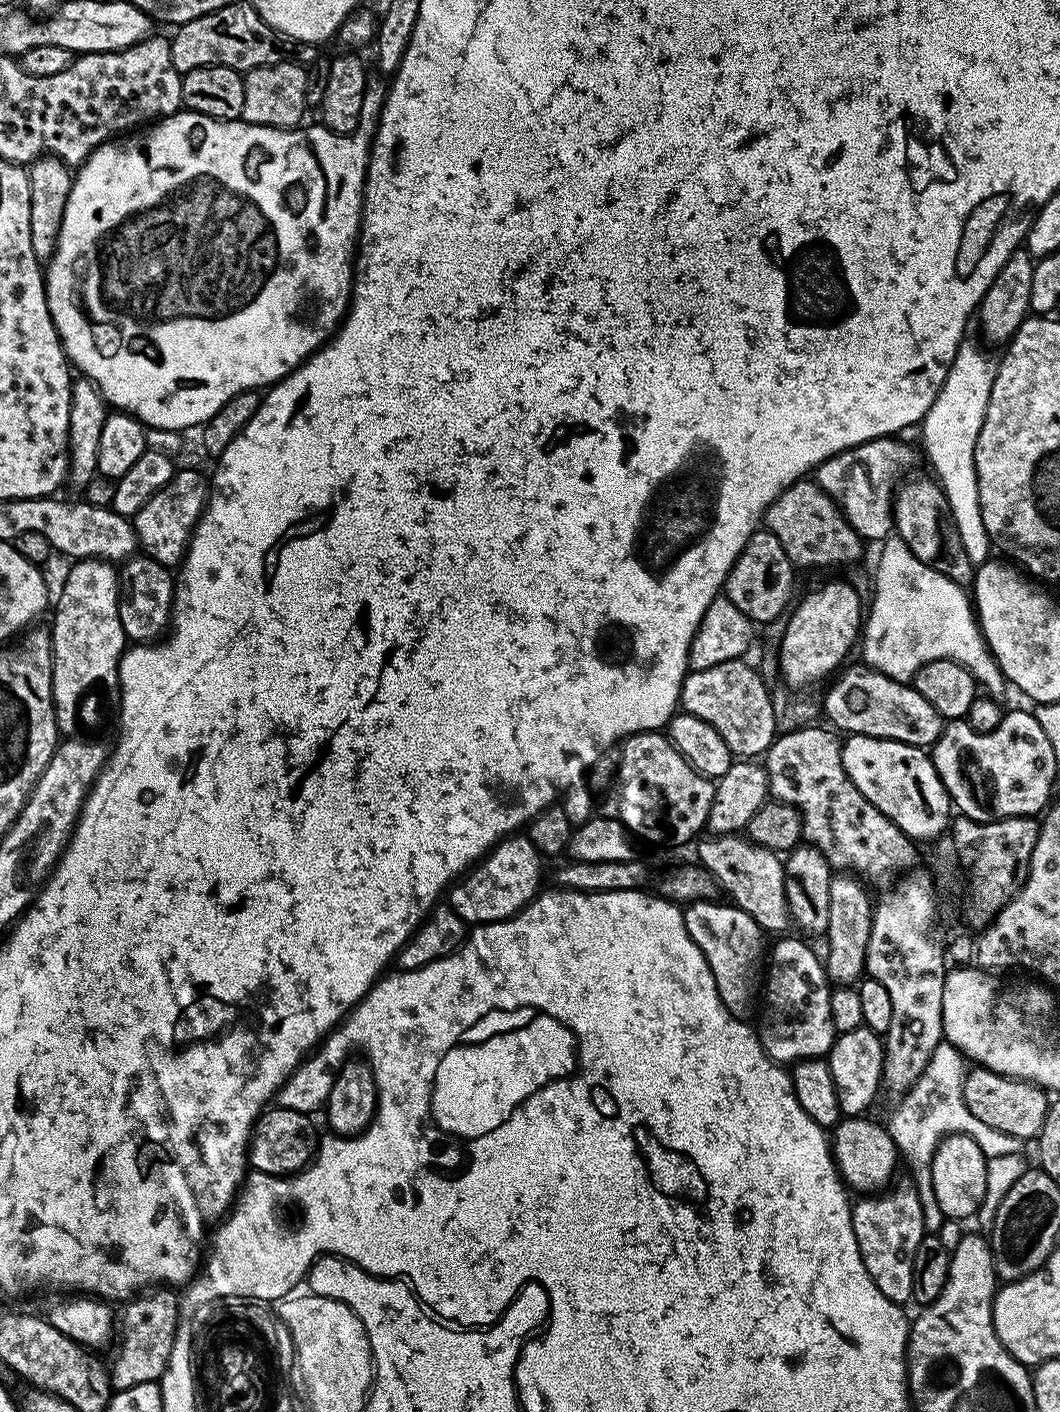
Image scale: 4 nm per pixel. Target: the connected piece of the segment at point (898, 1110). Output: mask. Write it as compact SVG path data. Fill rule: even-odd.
M941 1041L939 1046L931 1055L926 1070L918 1078L918 1082L904 1097L895 1104L896 1108L891 1112L886 1127L894 1142L899 1157L904 1160L910 1170L909 1177L913 1183L919 1201L922 1202L923 1226L927 1235L939 1235L942 1246L949 1250L956 1248L958 1242L966 1235L966 1228L959 1220L946 1219L942 1214L941 1206L934 1195L933 1188L933 1155L938 1145L948 1135L962 1133L974 1138L988 1158L999 1158L1002 1154L1021 1154L1026 1148L1025 1141L1014 1138L1014 1134L1006 1134L1002 1130L993 1130L986 1122L974 1118L965 1099L962 1098L962 1086L964 1085L964 1074L966 1071L966 1060L953 1044Z

